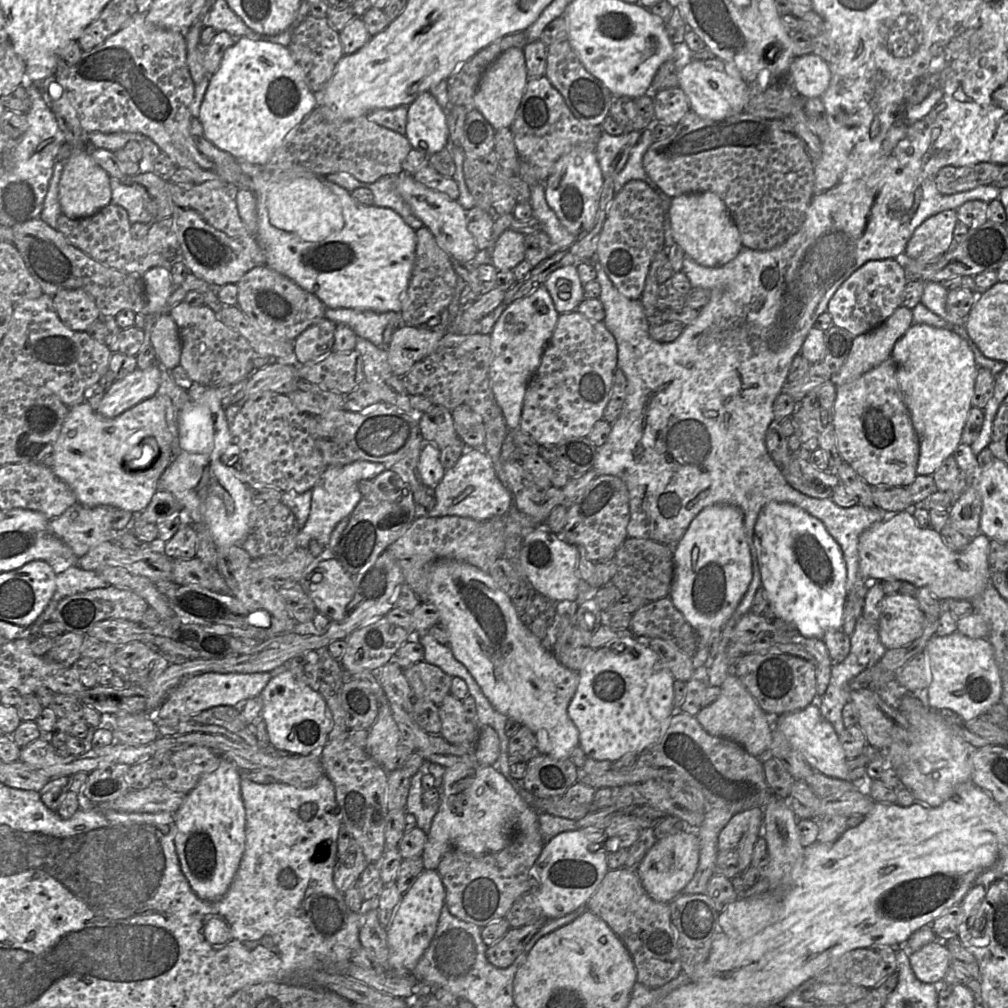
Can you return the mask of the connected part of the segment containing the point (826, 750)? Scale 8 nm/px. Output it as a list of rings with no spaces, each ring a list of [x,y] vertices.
[[[817,701],[802,710],[781,715],[775,720],[774,727],[785,735],[791,746],[815,771],[832,778],[850,781],[846,767],[847,757],[839,736],[831,723],[822,716]]]

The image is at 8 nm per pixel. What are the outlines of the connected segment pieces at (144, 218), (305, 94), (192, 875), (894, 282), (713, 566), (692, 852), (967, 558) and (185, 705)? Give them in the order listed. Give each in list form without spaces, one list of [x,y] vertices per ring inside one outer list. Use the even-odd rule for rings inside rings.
[[[110,177],[111,202],[122,206],[128,213],[131,224],[141,222],[151,224],[154,220],[145,207],[141,188],[138,185],[124,185]]]
[[[244,36],[223,55],[218,70],[210,75],[199,113],[205,137],[237,160],[266,164],[306,117],[317,107],[318,96],[308,87],[303,70],[287,47]]]
[[[222,759],[218,768],[201,777],[175,813],[175,846],[181,870],[194,893],[202,900],[217,901],[228,892],[240,866],[245,848],[246,815],[241,796],[241,774],[230,760]]]
[[[883,259],[866,262],[858,268],[838,288],[828,303],[827,312],[831,314],[833,324],[848,331],[853,338],[867,333],[886,321],[902,305],[903,294],[908,282],[903,259]]]
[[[716,504],[705,507],[691,521],[673,548],[674,577],[669,598],[687,622],[697,632],[701,628],[722,629],[737,608],[752,580],[752,562],[742,511],[732,505]]]
[[[679,831],[658,839],[636,867],[646,892],[656,901],[669,903],[677,897],[696,872],[700,843],[696,833]]]
[[[904,510],[889,519],[875,522],[862,532],[858,542],[860,573],[865,581],[870,582],[886,579],[910,582],[917,588],[926,588],[939,600],[971,600],[991,583],[988,562],[989,543],[990,539],[979,533],[970,540],[964,550],[953,551],[946,545],[939,532],[932,527],[920,527],[911,510]]]
[[[285,665],[271,672],[255,673],[218,673],[209,672],[182,680],[175,686],[161,705],[152,714],[156,719],[173,719],[194,715],[217,706],[235,706],[240,701],[246,701],[261,694],[270,679],[285,670]]]

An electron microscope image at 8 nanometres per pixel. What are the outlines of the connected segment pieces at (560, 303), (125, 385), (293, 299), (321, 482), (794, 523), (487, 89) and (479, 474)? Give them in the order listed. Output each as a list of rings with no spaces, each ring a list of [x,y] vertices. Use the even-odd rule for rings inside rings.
[[[567,265],[554,270],[543,285],[549,292],[559,314],[576,310],[584,299],[584,285],[575,265]]]
[[[157,363],[147,369],[135,369],[123,379],[115,381],[105,393],[97,412],[108,419],[115,418],[136,404],[156,395],[161,380],[162,367]]]
[[[266,265],[246,272],[237,283],[239,308],[267,336],[295,340],[310,325],[325,317],[326,306],[312,294],[286,276]]]
[[[366,460],[328,466],[312,489],[310,514],[297,536],[298,547],[308,549],[311,540],[316,540],[323,547],[327,547],[336,525],[352,514],[362,498],[359,482],[363,479],[372,480],[386,469],[385,464]]]
[[[769,502],[760,511],[754,526],[761,586],[776,616],[792,625],[804,637],[822,639],[829,630],[841,630],[848,597],[847,569],[839,544],[824,524],[802,508],[790,503]]]
[[[507,49],[483,73],[474,95],[474,108],[482,113],[496,131],[510,127],[524,95],[528,80],[523,49]]]
[[[467,448],[456,463],[446,470],[434,490],[436,504],[425,516],[461,516],[485,521],[503,515],[514,505],[510,490],[499,480],[491,458],[482,448]]]

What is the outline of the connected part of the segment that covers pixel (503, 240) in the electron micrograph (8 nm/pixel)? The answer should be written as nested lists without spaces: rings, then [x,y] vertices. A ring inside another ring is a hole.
[[[506,229],[492,249],[492,264],[499,270],[513,270],[525,259],[525,235]]]

